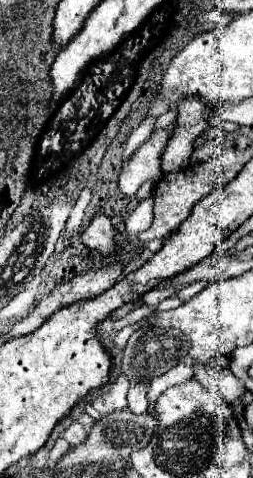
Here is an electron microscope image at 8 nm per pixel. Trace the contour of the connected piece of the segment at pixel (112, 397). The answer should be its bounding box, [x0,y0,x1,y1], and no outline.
[93,376,129,416]

